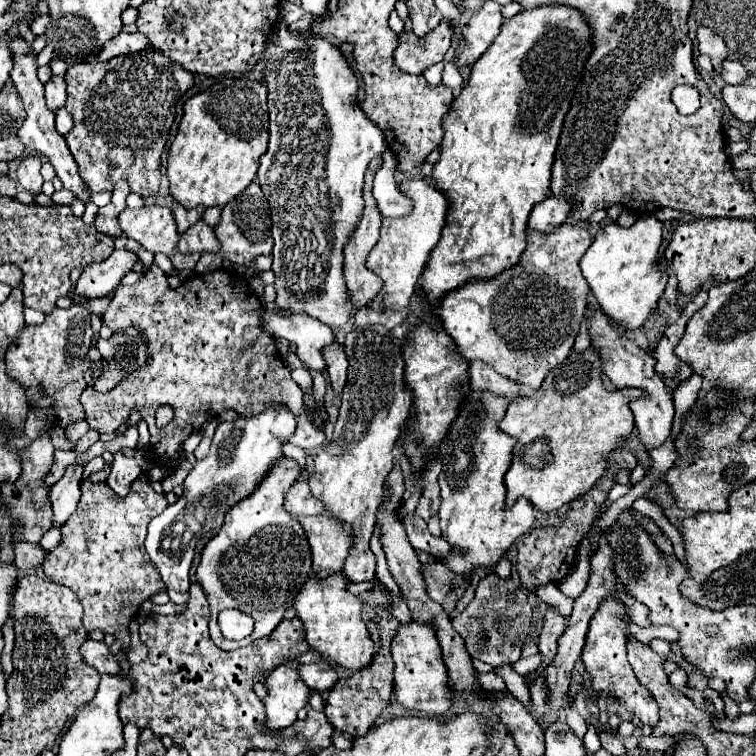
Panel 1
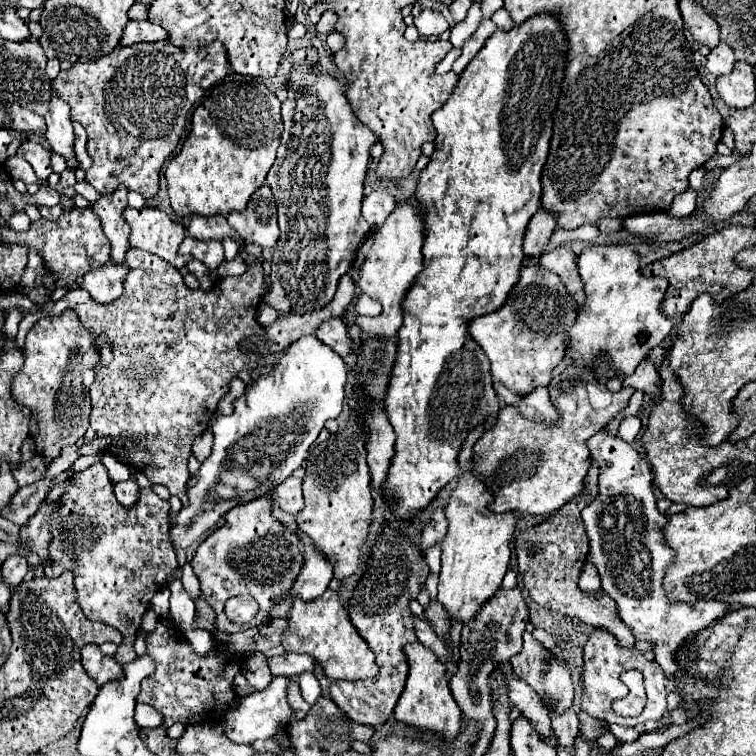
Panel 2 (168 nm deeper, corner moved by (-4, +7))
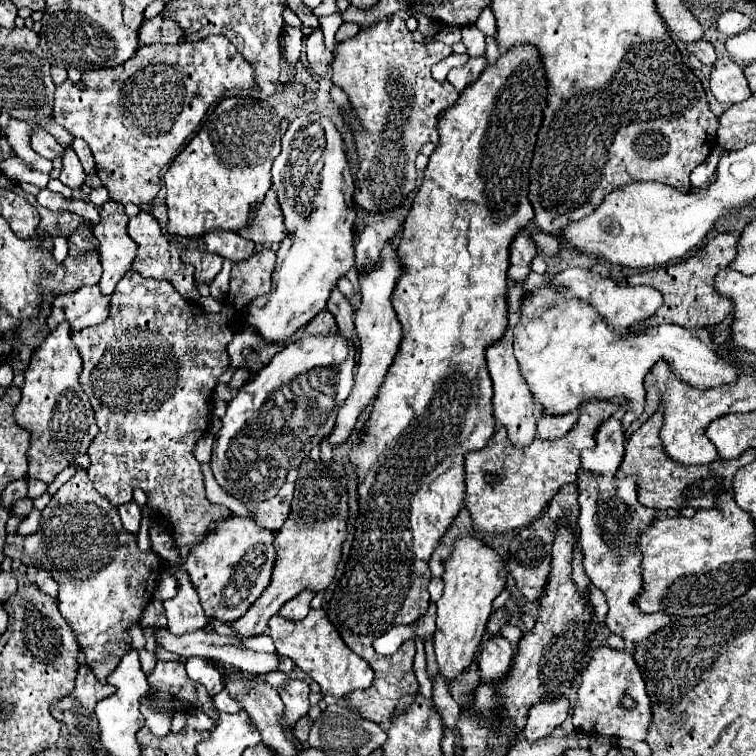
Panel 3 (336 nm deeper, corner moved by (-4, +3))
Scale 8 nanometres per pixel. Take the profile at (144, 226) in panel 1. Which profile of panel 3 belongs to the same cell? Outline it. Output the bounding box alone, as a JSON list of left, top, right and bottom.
[129,212,199,302]

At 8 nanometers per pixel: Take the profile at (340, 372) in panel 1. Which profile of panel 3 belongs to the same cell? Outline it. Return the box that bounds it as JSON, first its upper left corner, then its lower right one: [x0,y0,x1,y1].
[305,310,337,334]

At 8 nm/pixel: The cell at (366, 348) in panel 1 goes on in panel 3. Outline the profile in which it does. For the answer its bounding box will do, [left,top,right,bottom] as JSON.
[229,460,347,638]

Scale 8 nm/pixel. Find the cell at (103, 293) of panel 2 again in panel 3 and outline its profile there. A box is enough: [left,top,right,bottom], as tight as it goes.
[47,286,109,332]

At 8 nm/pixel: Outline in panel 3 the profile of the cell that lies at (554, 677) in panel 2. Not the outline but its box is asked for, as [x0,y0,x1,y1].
[523,698,569,742]

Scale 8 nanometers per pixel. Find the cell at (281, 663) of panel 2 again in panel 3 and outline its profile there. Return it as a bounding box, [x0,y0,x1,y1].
[153,628,279,674]

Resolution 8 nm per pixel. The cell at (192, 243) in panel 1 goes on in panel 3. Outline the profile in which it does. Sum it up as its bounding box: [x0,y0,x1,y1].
[193,252,223,284]

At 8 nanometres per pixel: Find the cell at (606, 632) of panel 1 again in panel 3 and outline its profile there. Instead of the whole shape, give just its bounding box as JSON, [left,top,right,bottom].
[571,646,651,740]

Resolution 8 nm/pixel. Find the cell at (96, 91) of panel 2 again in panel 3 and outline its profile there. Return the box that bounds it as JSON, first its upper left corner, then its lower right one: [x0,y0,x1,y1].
[55,36,255,204]

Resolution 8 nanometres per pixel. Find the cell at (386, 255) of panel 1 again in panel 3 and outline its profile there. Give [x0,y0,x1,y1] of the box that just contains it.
[329,244,401,446]

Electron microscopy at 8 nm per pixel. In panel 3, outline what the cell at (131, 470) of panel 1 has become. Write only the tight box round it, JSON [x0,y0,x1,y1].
[119,500,141,534]

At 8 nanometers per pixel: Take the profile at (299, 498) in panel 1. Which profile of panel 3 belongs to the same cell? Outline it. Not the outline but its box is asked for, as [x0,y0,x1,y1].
[245,482,293,532]

